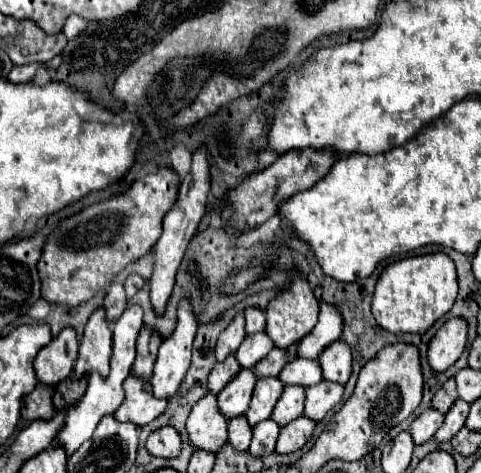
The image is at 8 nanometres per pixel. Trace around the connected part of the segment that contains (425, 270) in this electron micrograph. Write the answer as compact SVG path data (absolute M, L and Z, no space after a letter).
M442 252L402 258L392 262L378 278L372 298L372 314L376 322L394 334L410 332L424 334L436 320L440 320L454 304L458 294L458 280L454 262Z

